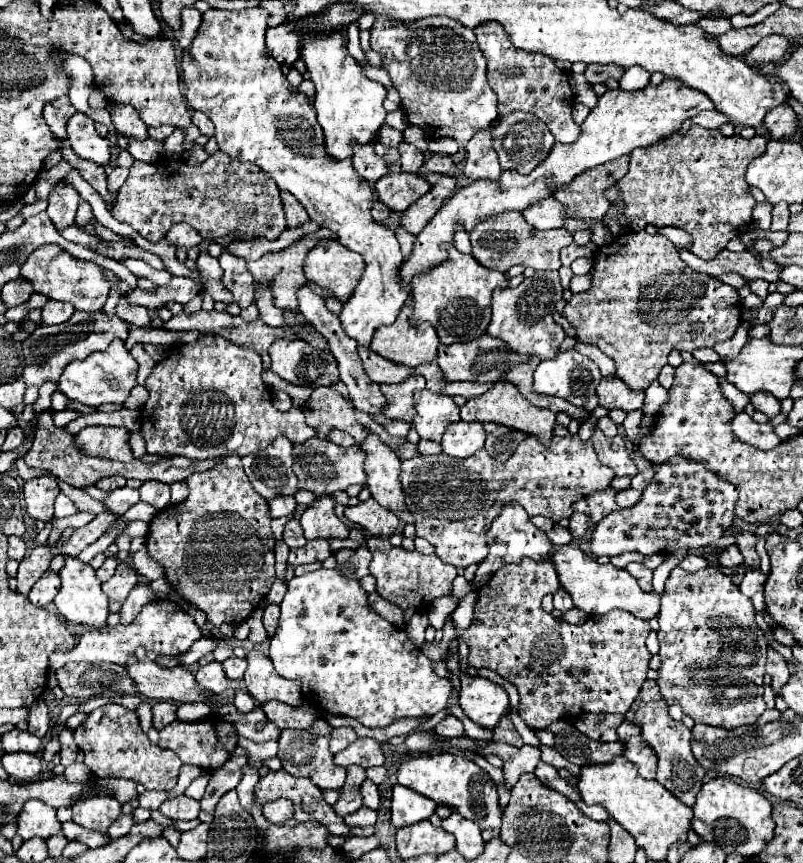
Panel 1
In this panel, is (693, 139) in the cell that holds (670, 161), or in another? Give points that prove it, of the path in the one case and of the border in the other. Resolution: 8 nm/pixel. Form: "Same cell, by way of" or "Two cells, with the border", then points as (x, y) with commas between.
Same cell, by way of (680, 148)

